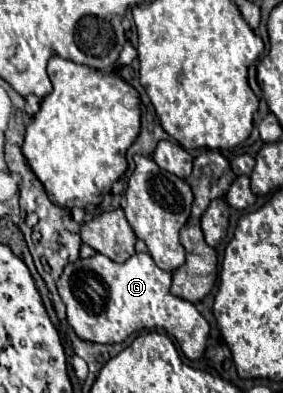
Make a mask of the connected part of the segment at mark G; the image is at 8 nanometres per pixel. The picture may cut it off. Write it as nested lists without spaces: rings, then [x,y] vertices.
[[[103,254],[79,258],[65,266],[57,282],[59,296],[67,306],[67,320],[81,340],[115,344],[139,330],[165,330],[165,334],[179,342],[181,352],[189,360],[199,360],[205,352],[209,324],[191,302],[175,298],[169,288],[171,272],[161,270],[149,254],[133,254],[123,264],[117,264]]]

